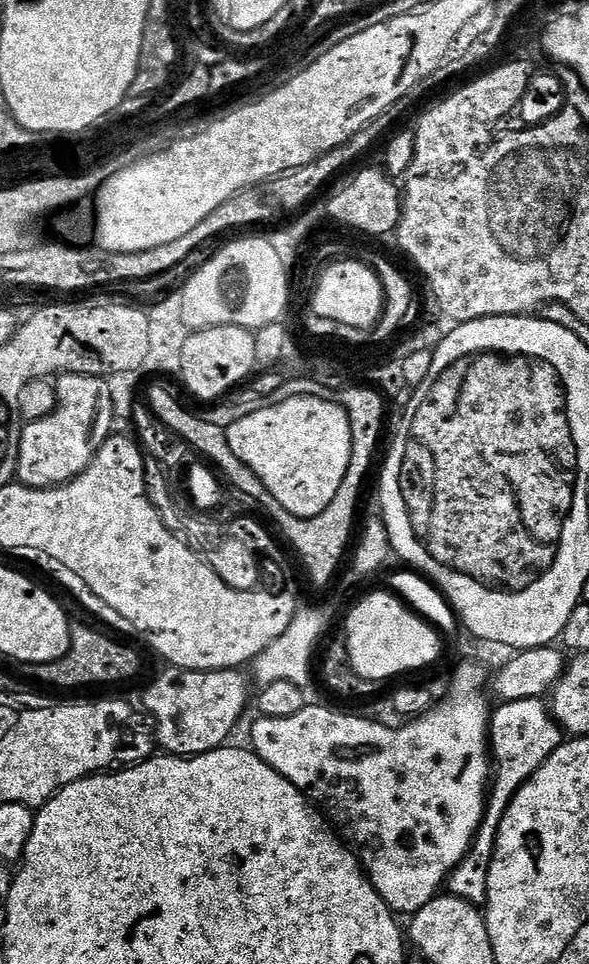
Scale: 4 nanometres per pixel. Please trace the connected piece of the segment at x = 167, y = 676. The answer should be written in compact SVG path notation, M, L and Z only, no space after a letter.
M175 666L165 669L165 672L145 690L144 704L142 703L143 711L154 721L154 740L157 740L164 747L161 749L170 756L201 756L214 751L215 748L225 747L229 743L228 735L243 718L248 704L250 708L249 677L244 677L240 668L219 668L213 672Z

